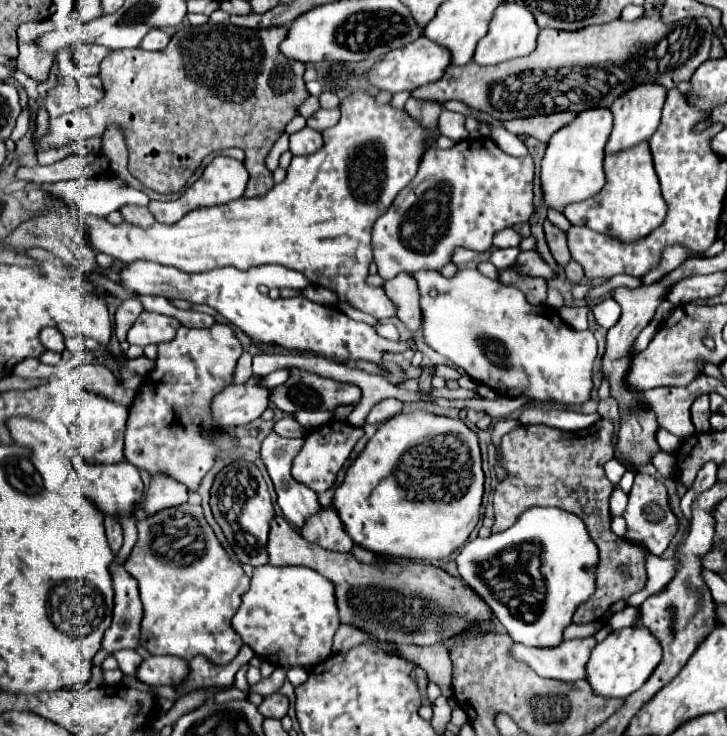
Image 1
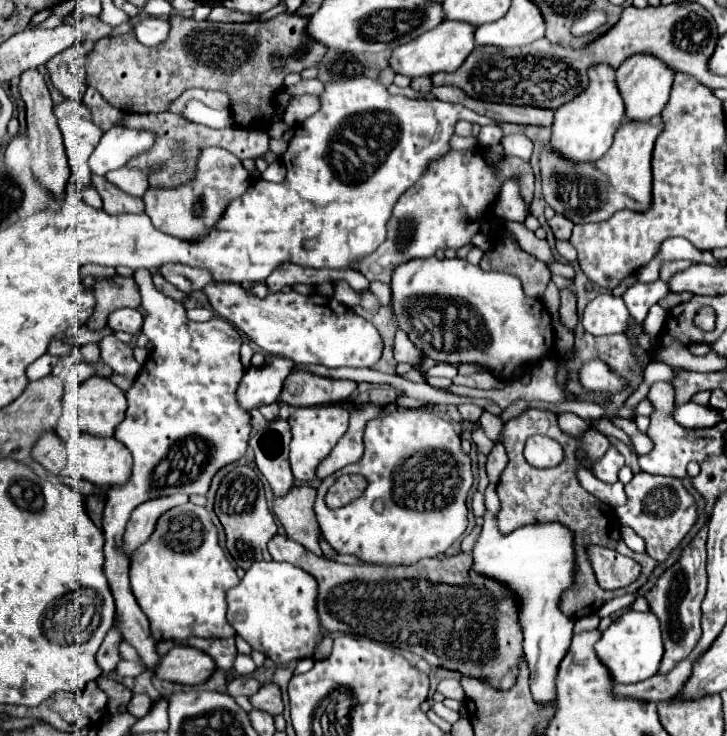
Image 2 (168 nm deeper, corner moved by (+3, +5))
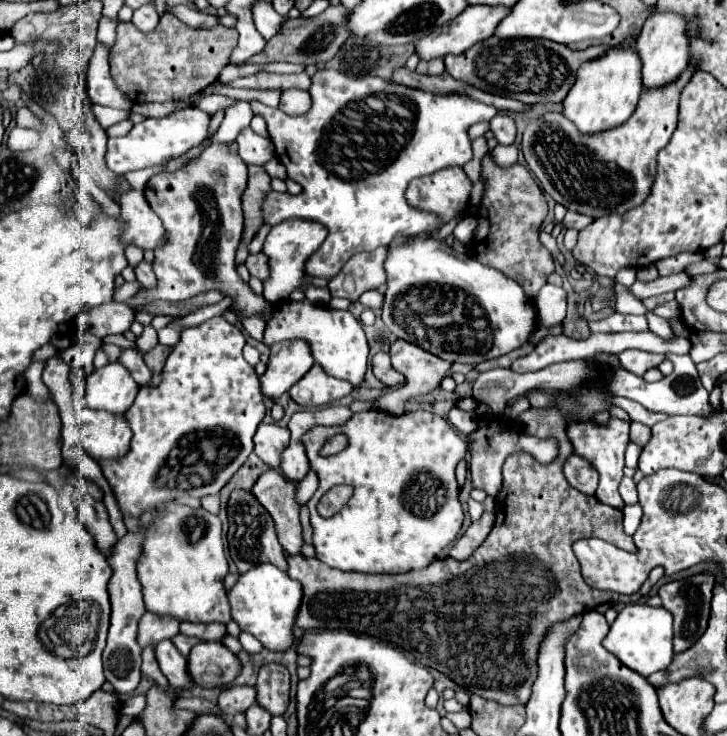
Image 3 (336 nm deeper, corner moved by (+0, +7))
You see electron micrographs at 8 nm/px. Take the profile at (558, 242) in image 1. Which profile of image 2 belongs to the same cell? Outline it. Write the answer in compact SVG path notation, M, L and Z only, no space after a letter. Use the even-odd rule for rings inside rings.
M556 214L552 220L548 220L548 224L550 224L556 240L568 240L570 238L570 232L572 232L574 224L568 218L564 218L562 214Z

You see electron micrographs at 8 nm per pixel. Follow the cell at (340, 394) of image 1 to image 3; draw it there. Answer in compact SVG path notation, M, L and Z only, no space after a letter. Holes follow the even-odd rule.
M315 364L291 390L291 398L301 406L323 406L333 400L345 398L353 386L345 380L325 374L325 370Z

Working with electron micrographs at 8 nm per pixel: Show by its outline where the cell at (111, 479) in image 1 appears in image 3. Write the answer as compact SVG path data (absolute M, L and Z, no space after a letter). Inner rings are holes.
M83 408L77 414L77 420L81 428L81 444L91 458L111 460L129 452L133 432L125 418L103 414L103 410Z

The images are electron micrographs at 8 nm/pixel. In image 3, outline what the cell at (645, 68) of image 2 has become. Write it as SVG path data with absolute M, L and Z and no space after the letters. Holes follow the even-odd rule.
M657 12L651 18L647 18L647 22L643 24L643 30L637 38L637 52L641 56L643 62L643 84L645 88L651 86L665 86L673 80L679 78L679 74L687 68L689 64L689 28L687 28L687 20L677 14L677 12Z

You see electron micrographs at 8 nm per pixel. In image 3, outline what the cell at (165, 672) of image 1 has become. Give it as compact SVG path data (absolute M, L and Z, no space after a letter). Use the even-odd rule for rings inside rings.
M199 642L189 654L189 672L197 686L229 686L241 674L241 660L221 642Z

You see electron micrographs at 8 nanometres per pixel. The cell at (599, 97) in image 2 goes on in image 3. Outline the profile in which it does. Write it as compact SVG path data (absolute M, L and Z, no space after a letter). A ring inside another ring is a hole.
M633 46L609 48L603 56L587 60L577 70L575 86L569 90L563 100L563 114L569 118L581 132L599 132L621 126L635 110L639 96L643 92L641 80L641 62Z

